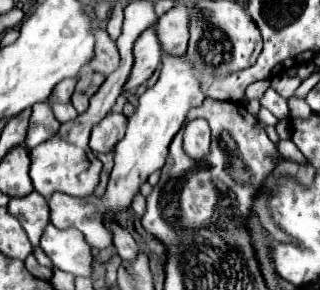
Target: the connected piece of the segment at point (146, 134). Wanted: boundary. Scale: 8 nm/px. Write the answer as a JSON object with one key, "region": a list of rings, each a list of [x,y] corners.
{"region":[[[164,54],[158,82],[138,98],[136,112],[128,118],[126,136],[114,148],[114,168],[110,172],[106,192],[102,196],[92,194],[90,198],[74,198],[60,192],[52,194],[52,198],[48,200],[50,222],[56,228],[80,230],[92,248],[102,250],[112,246],[112,232],[106,226],[106,218],[118,220],[118,214],[126,212],[132,206],[132,200],[138,194],[140,186],[148,180],[152,172],[164,166],[168,156],[168,146],[176,136],[176,132],[182,128],[188,110],[200,106],[202,100],[204,92],[200,90],[200,80],[194,74],[194,68],[182,62],[180,58]]]}

